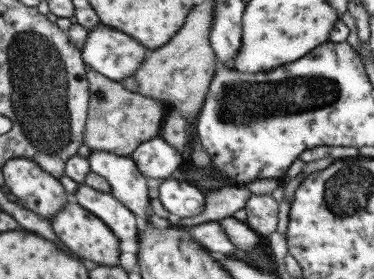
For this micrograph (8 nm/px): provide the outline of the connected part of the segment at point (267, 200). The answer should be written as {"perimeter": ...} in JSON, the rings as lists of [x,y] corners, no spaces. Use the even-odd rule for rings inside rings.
{"perimeter":[[[254,195],[246,202],[246,223],[259,235],[268,237],[277,231],[279,202],[271,195]]]}

